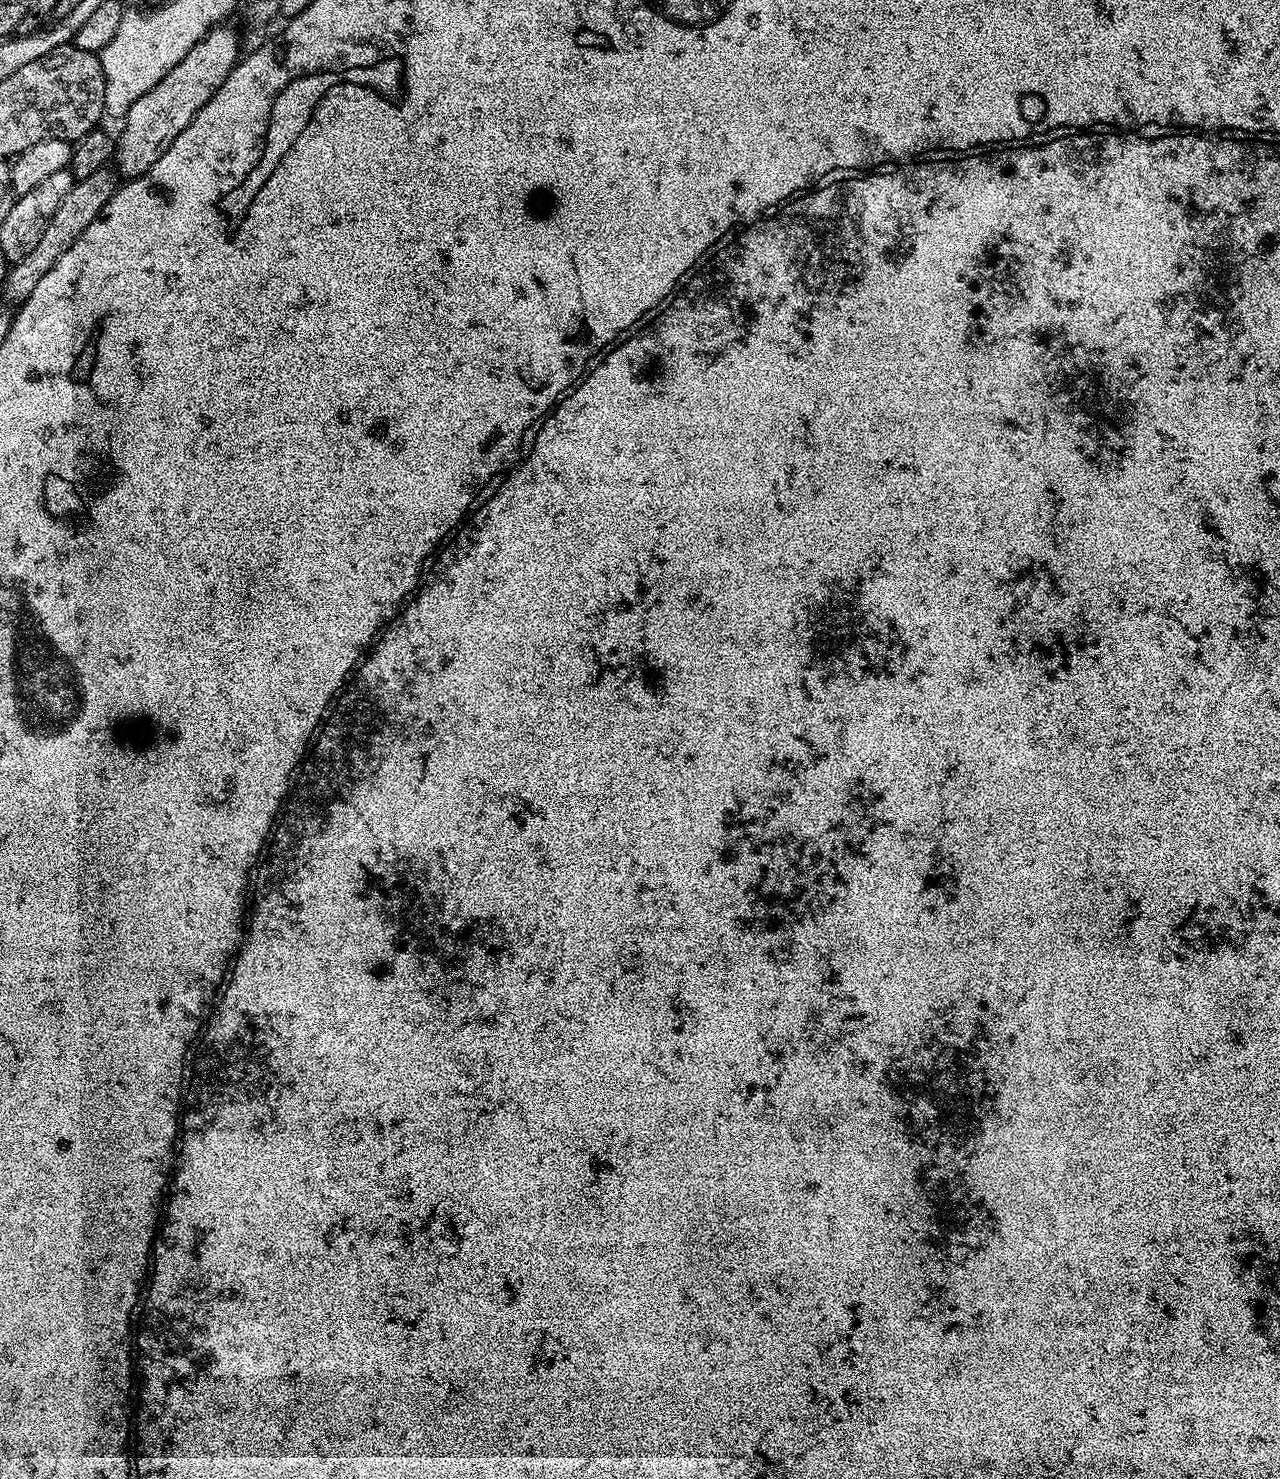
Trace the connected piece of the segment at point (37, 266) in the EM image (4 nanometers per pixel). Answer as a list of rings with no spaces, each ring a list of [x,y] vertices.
[[[112,170],[90,174],[90,178],[76,180],[72,189],[62,198],[62,202],[58,202],[58,210],[54,210],[50,222],[46,222],[46,230],[42,238],[38,238],[34,250],[30,250],[30,254],[26,254],[22,262],[9,267],[7,276],[2,280],[5,296],[3,299],[8,302],[23,302],[30,298],[30,290],[34,290],[34,286],[42,282],[42,274],[47,274],[50,266],[54,266],[54,262],[58,262],[58,258],[62,258],[62,254],[70,250],[70,246],[86,230],[86,226],[90,226],[90,222],[99,218],[100,213],[108,205],[108,199],[116,193],[117,187],[118,176]]]

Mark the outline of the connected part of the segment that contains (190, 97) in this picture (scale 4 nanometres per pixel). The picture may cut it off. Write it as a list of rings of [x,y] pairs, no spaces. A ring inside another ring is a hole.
[[[217,26],[211,28],[201,40],[190,49],[190,54],[158,82],[146,94],[138,98],[130,106],[130,110],[122,118],[124,129],[121,130],[120,136],[116,140],[116,154],[114,157],[114,168],[121,177],[131,178],[134,176],[143,176],[170,150],[174,138],[190,126],[194,114],[210,102],[212,95],[226,82],[230,70],[237,64],[242,56],[242,42],[236,32],[229,26]],[[241,50],[241,52],[240,52]],[[124,175],[124,176],[123,176]]]

